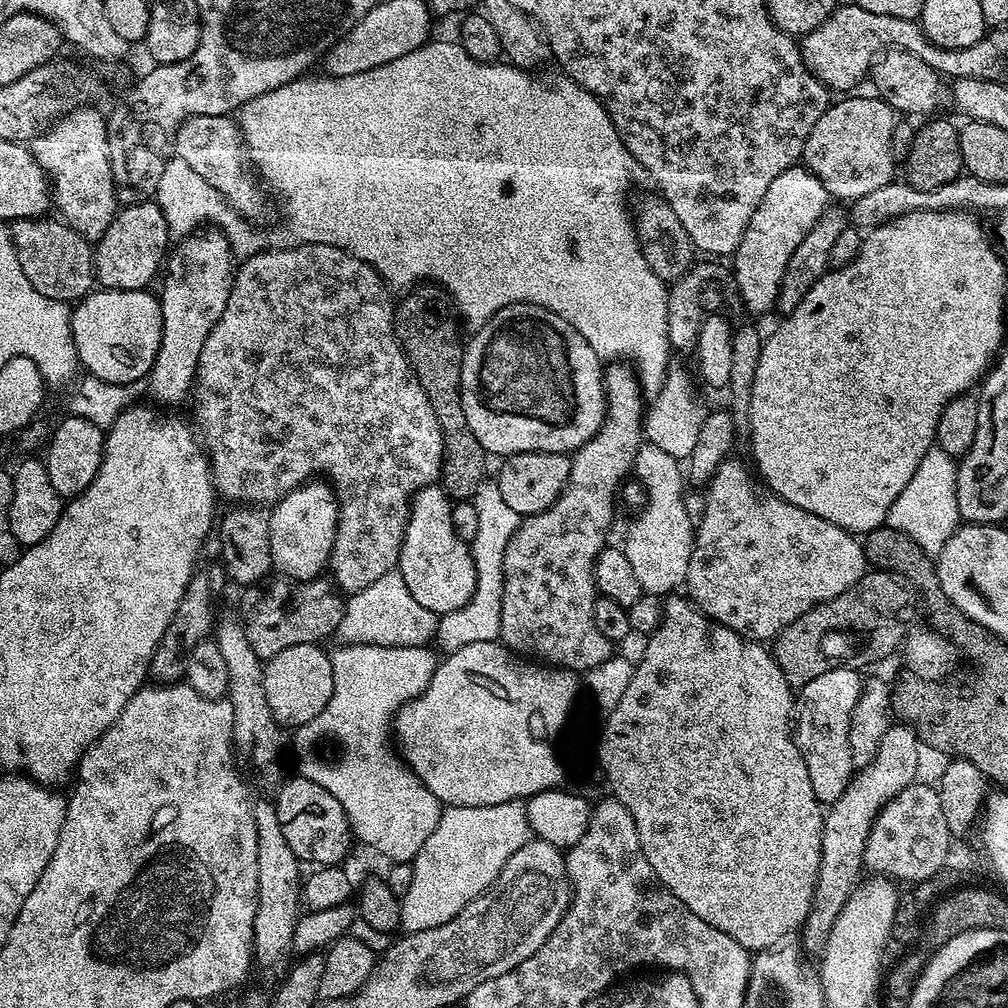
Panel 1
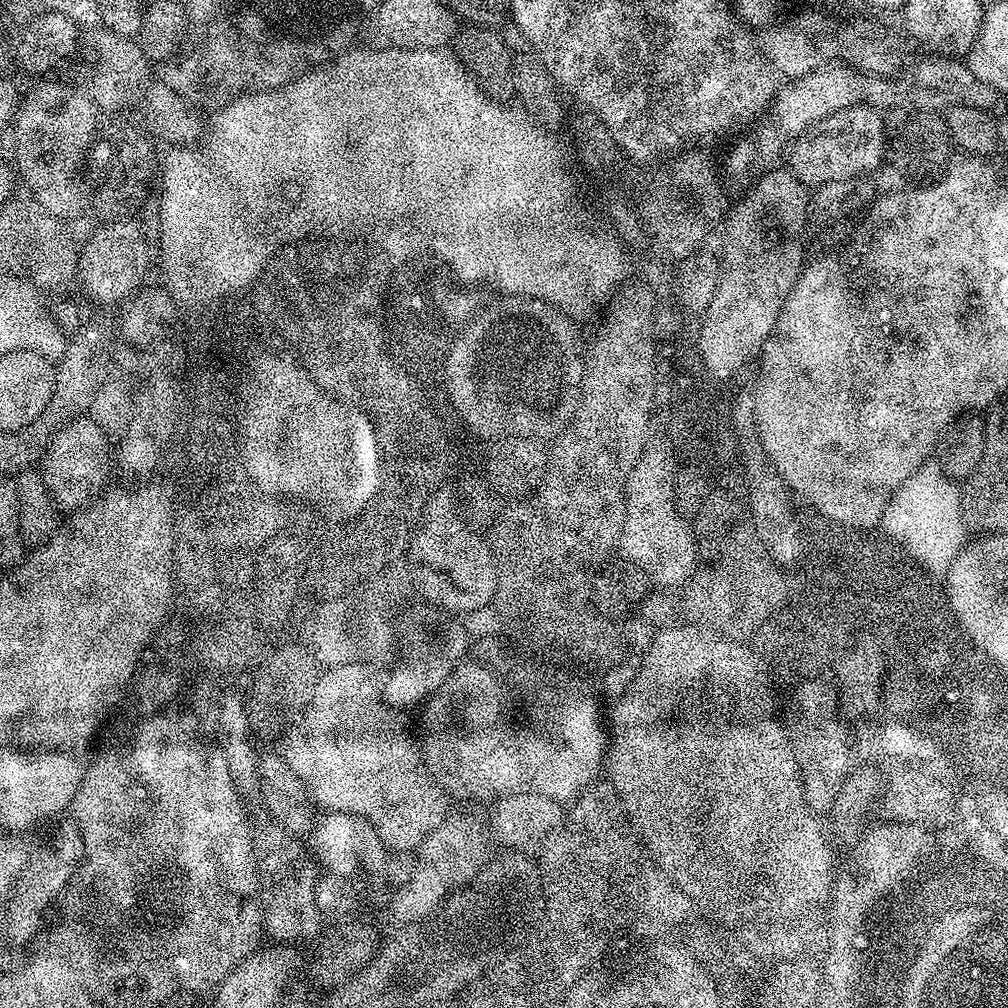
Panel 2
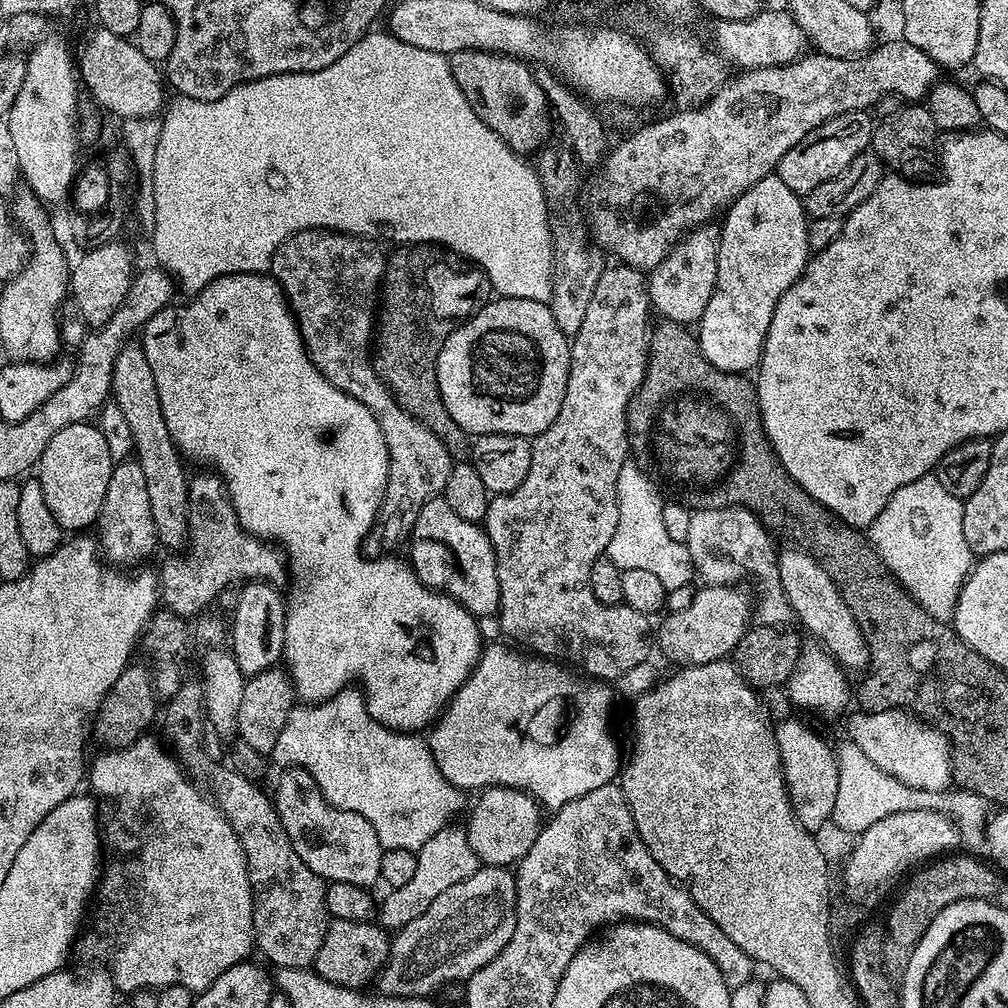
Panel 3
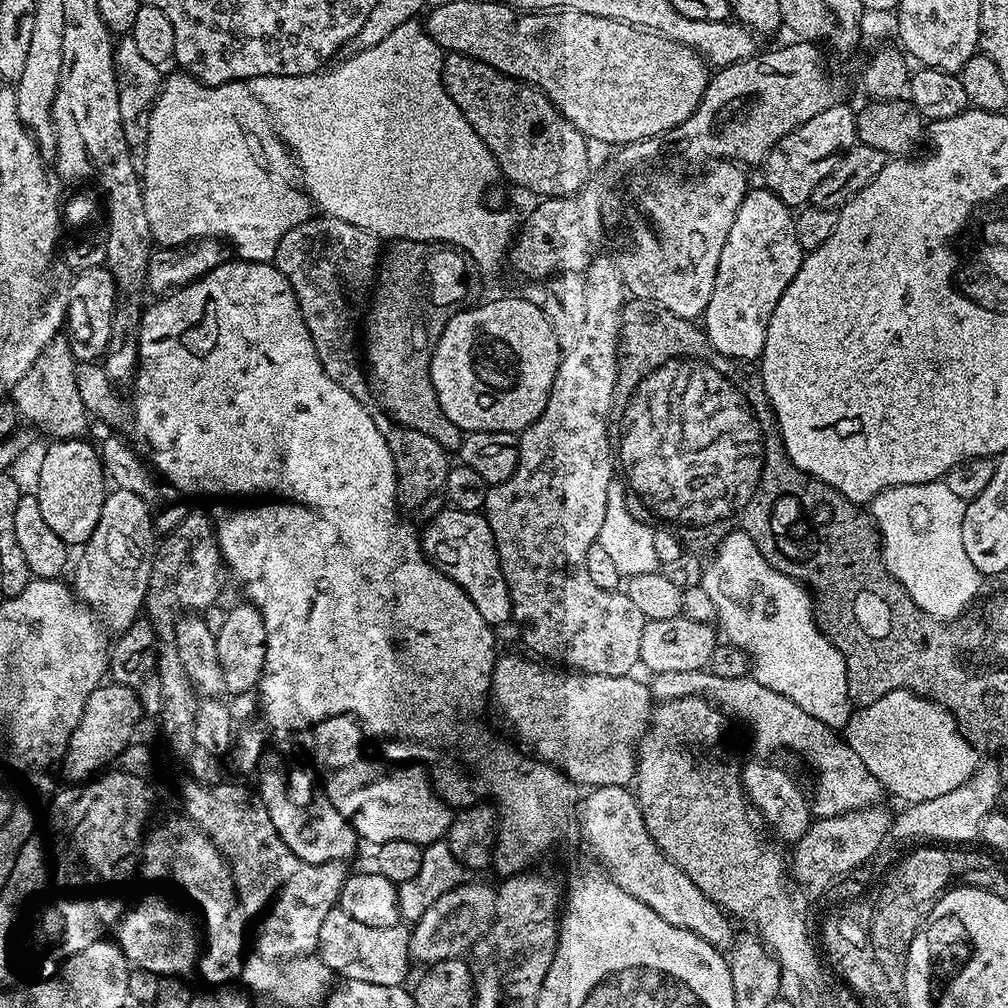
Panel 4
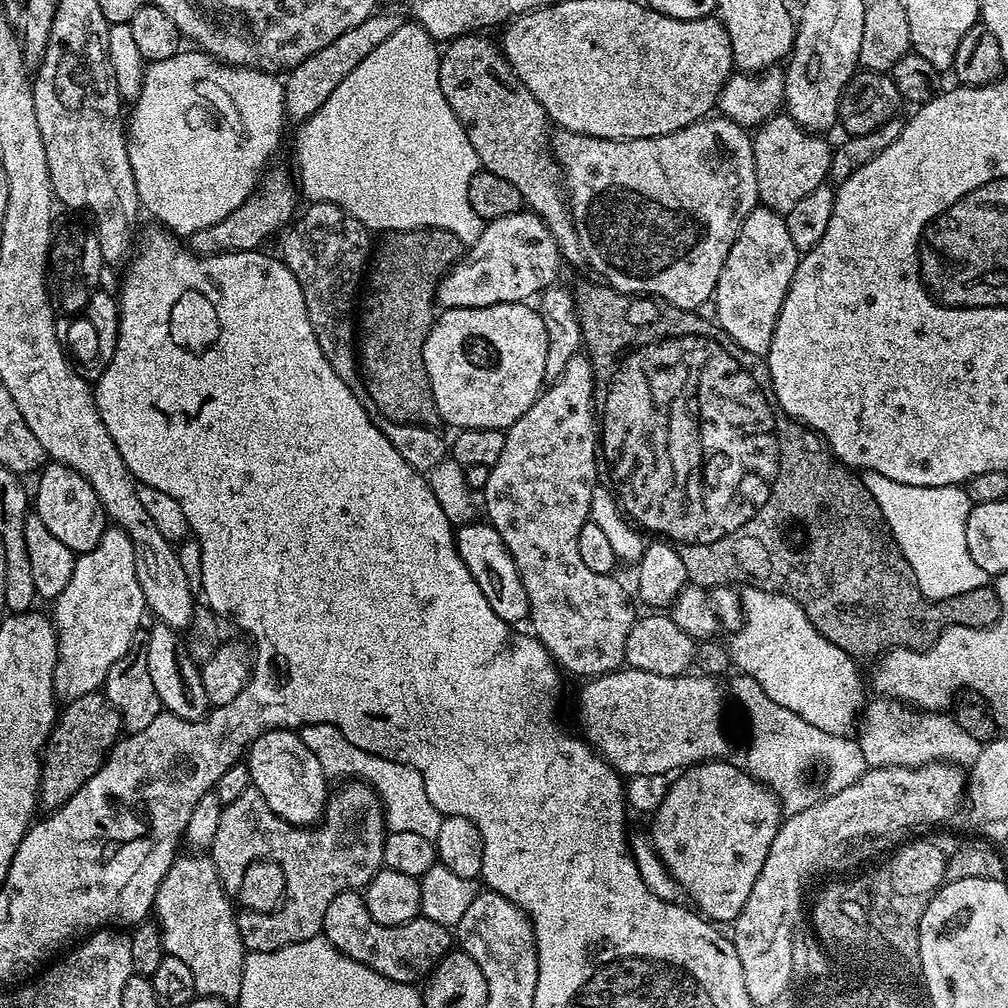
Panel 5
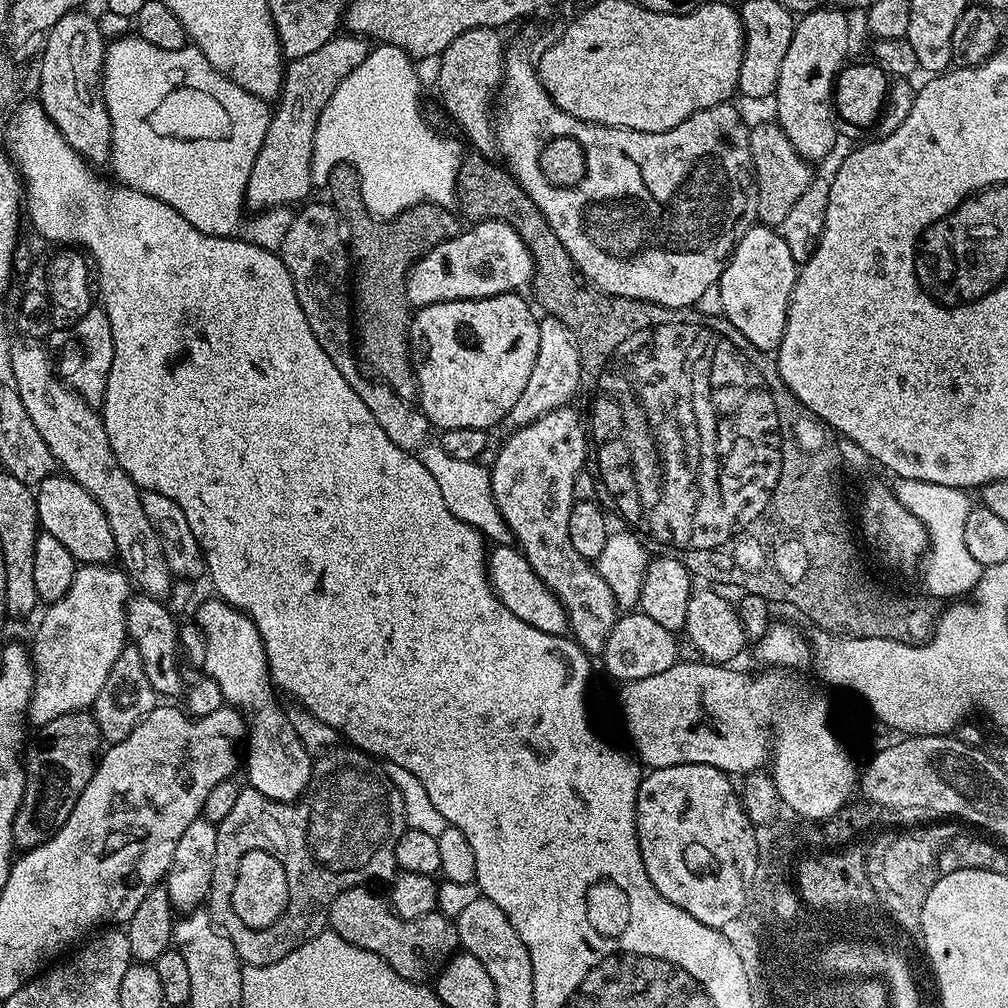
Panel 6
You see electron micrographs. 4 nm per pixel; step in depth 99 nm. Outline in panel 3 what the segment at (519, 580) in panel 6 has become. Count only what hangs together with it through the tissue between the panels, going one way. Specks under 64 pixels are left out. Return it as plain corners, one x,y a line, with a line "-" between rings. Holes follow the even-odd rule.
443,495
434,496
422,506
418,522
414,522
410,545
410,563
427,588
435,588
453,596
473,616
496,616
500,606
498,574
492,543
480,524
466,522
450,510

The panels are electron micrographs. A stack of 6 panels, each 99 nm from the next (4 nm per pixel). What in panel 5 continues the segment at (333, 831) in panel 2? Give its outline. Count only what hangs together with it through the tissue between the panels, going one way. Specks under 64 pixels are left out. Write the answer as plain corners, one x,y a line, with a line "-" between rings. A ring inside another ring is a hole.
275,728
262,734
248,749
246,763
252,787
258,790
262,798
266,798
266,806
270,806
278,818
288,824
312,826
325,815
330,795
329,781
322,770
322,762
318,762
310,746
302,742
299,731

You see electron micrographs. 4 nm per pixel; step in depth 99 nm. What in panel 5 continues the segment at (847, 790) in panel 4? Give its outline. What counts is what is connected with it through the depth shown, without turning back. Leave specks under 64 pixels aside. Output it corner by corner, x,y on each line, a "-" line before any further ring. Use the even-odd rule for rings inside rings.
736,674
732,680
732,692
738,703
744,707
748,715
748,724
752,727
752,737
748,740
748,764
746,770
754,779
765,784
776,793
781,809
791,814
798,810
806,810
806,806
817,804
822,798
822,791
816,784
808,781
808,772
815,768
824,771
824,792
831,794
838,790
846,790
866,771
862,750
855,739
835,737
826,734
798,714
771,701
752,677

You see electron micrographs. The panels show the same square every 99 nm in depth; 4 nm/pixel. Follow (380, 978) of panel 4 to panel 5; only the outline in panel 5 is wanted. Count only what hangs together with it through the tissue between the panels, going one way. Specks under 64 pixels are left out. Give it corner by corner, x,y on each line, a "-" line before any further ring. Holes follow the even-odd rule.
356,890
338,893
330,906
326,906
322,934
339,952
354,958
354,962
365,964
394,982
411,985
431,975
454,944
449,925
430,922
422,915
402,926
382,926
374,922
370,910
366,910
363,895

